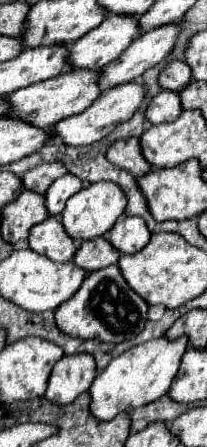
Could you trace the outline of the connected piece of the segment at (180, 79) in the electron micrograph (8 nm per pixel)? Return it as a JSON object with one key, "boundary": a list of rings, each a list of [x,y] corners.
{"boundary":[[[171,61],[159,77],[159,85],[169,91],[181,91],[187,83],[191,83],[191,67],[185,61]]]}

